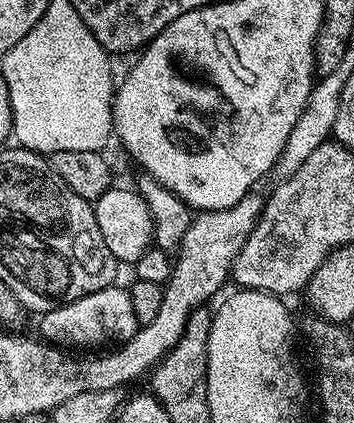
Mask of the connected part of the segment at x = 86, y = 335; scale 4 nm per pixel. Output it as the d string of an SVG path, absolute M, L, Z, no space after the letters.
M110 287L97 288L79 300L62 304L51 312L41 313L39 320L42 321L38 324L42 331L41 339L55 346L73 346L78 350L102 350L107 346L121 346L131 340L140 327L136 310L132 310L132 298L125 287Z

